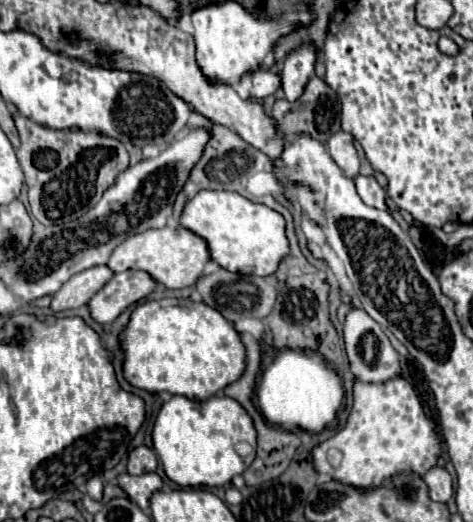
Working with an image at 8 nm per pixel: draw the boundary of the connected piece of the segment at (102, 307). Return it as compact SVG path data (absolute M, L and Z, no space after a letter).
M143 270L119 272L91 298L91 316L101 324L109 324L131 304L149 296L155 288L157 282Z

